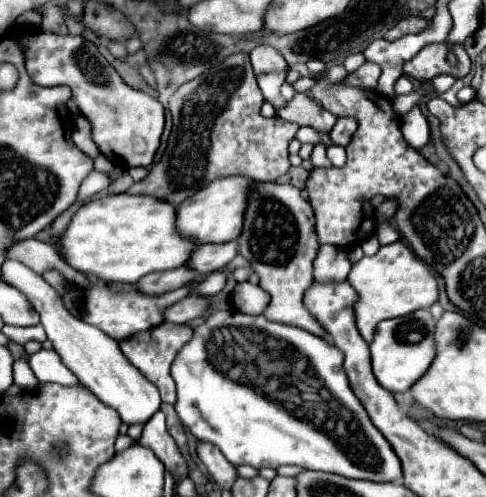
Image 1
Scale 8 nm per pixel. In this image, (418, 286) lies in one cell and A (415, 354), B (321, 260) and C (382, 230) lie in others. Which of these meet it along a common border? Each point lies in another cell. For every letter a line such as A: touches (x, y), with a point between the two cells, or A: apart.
A: touches (393, 318)
B: touches (349, 271)
C: touches (390, 242)

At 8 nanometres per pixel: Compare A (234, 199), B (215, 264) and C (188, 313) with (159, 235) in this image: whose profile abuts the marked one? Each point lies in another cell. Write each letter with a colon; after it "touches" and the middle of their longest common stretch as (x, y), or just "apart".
A: touches (178, 231)
B: touches (188, 255)
C: apart

